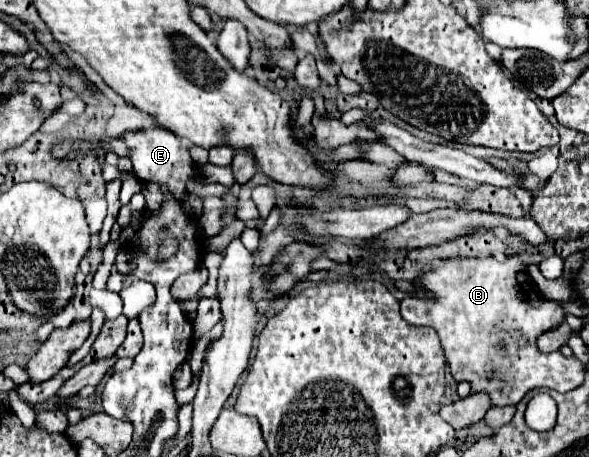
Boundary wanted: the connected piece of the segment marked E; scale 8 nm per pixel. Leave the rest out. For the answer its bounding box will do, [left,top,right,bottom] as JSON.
[120,127,196,199]

